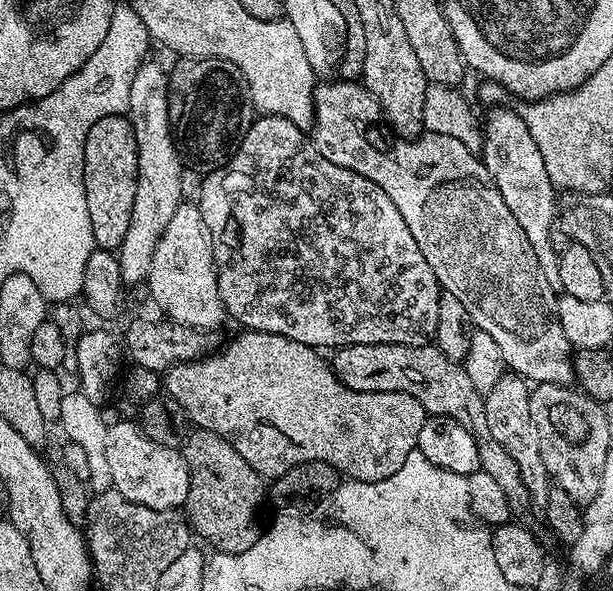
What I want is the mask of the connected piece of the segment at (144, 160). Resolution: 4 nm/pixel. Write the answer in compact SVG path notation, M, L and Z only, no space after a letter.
M146 62L139 66L139 70L131 82L127 119L133 125L137 143L137 189L127 234L123 238L121 247L115 252L121 271L121 282L125 286L129 286L129 284L144 285L148 281L155 246L159 242L171 214L183 202L183 196L181 196L181 160L183 161L183 156L177 143L173 140L173 132L169 129L169 72L166 69L163 70L152 62Z

